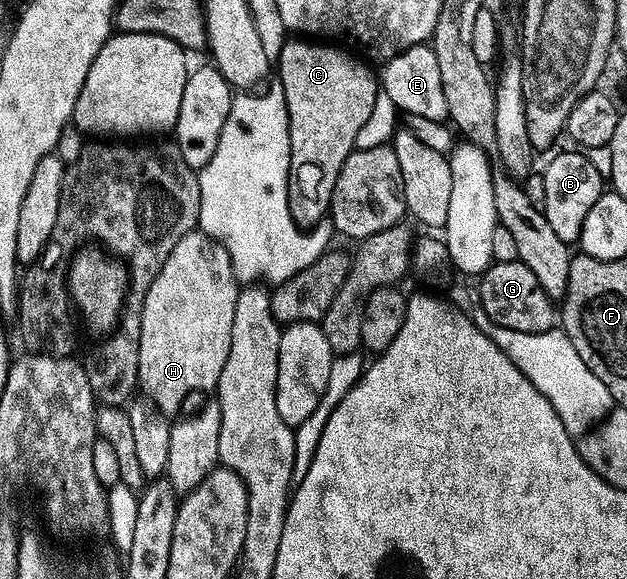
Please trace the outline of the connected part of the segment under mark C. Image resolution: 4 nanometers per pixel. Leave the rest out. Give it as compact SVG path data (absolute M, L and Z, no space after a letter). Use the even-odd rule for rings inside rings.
M289 40L285 44L279 61L277 63L277 78L283 82L285 90L285 100L287 101L287 116L289 118L289 129L291 131L291 164L289 167L289 174L291 178L286 179L287 187L289 188L289 204L291 205L291 215L293 220L299 226L300 230L306 232L324 225L325 219L331 213L331 201L335 195L337 188L337 180L341 176L341 168L345 168L345 160L349 160L349 156L354 154L357 147L360 145L359 137L363 134L363 129L371 122L371 117L375 114L375 105L378 104L379 98L381 102L381 82L375 74L370 70L372 67L366 61L360 60L354 53L346 54L343 50L338 50L338 45L323 44L327 46L318 46L318 41L315 40Z

